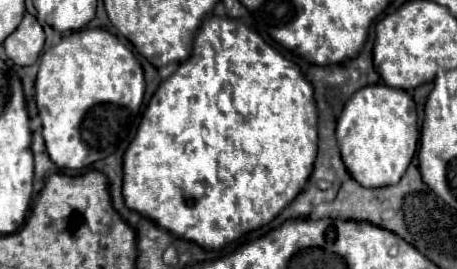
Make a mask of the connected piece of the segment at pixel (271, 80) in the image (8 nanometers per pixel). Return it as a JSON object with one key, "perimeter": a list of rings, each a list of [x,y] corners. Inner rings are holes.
{"perimeter":[[[207,16],[203,20],[203,30],[199,32],[199,36],[195,40],[193,54],[165,82],[161,82],[161,86],[157,88],[157,92],[149,100],[149,106],[143,112],[137,136],[133,138],[131,146],[127,148],[127,152],[123,156],[123,172],[125,172],[123,174],[123,196],[125,196],[125,204],[131,210],[141,212],[145,218],[149,218],[151,222],[155,222],[161,228],[167,228],[171,234],[197,242],[205,248],[215,246],[213,250],[219,250],[219,246],[223,248],[223,244],[239,240],[245,232],[251,232],[255,228],[269,224],[303,190],[307,178],[311,176],[315,156],[317,156],[317,106],[315,106],[315,98],[313,98],[313,86],[305,80],[299,66],[297,70],[295,62],[285,60],[279,52],[275,52],[269,44],[265,44],[265,40],[257,32],[249,30],[241,20]],[[223,104],[225,104],[223,118],[219,118],[219,114],[215,114],[215,118],[209,118],[217,108],[221,110]]]}

